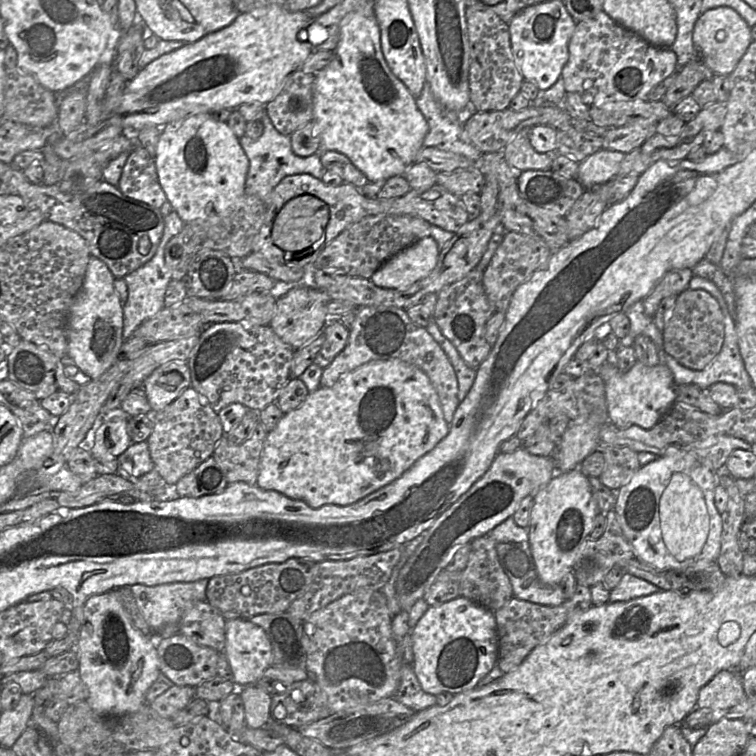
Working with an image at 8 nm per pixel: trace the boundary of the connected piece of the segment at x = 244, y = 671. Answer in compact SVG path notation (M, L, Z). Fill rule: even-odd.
M249 619L226 620L226 644L223 655L230 664L232 681L238 688L256 684L273 662L273 649L266 632Z

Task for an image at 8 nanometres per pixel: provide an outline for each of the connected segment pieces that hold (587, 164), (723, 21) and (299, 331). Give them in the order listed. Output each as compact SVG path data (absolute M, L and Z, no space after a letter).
M600 149L579 163L577 178L588 190L617 176L625 157L623 152Z
M719 6L701 13L693 30L696 56L715 75L730 75L753 41L751 27L731 7Z
M277 282L270 292L276 300L276 311L269 323L279 338L297 349L322 332L328 322L327 304L331 300L325 291L314 286Z

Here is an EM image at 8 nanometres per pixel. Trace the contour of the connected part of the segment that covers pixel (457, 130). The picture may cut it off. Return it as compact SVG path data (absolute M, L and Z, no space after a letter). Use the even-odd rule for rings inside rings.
M427 81L415 101L428 124L424 147L454 152L472 160L480 157L482 152L478 148L462 140L464 124L459 122L458 113L449 112L441 106Z

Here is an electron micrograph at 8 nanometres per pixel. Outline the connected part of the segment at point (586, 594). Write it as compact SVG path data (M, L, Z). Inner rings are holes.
M576 585L570 599L559 606L545 606L512 597L503 607L494 612L497 626L497 665L506 674L517 666L538 645L545 643L575 614L581 614L592 605L591 589Z

